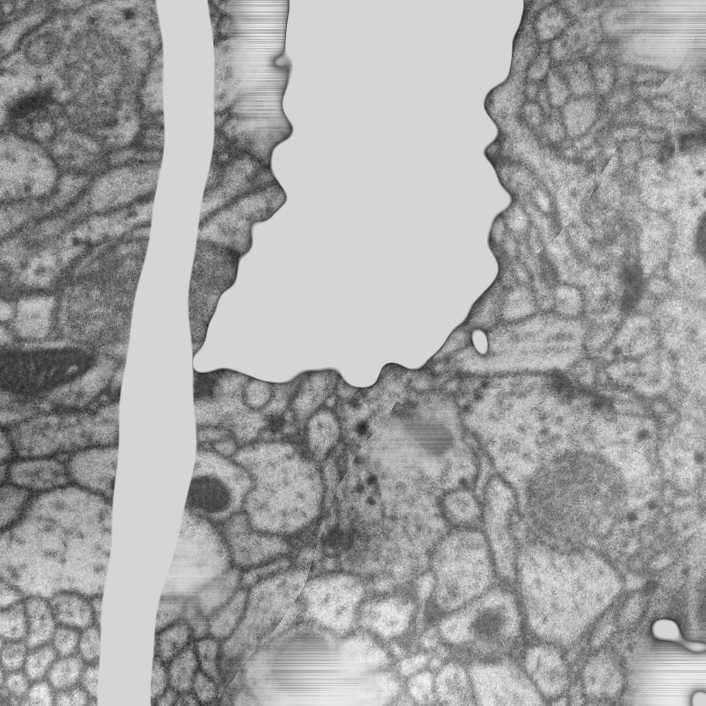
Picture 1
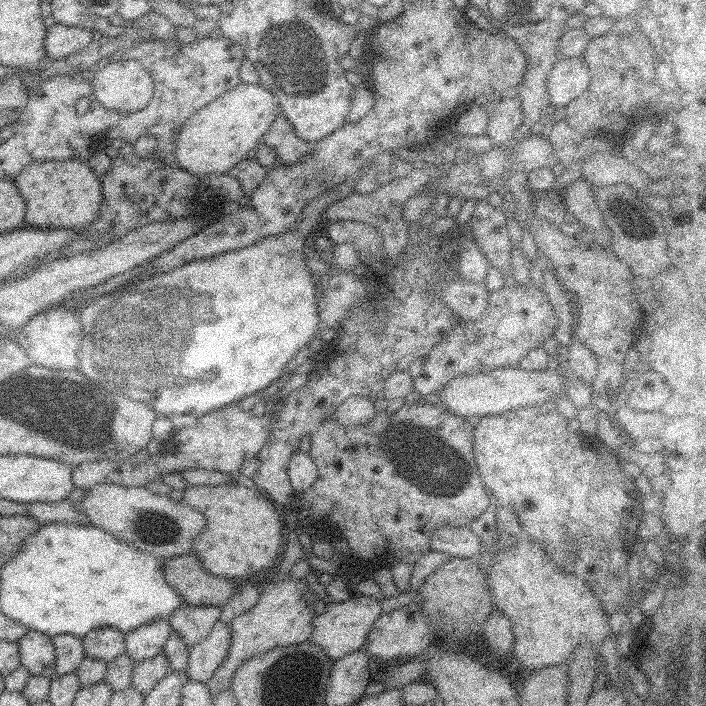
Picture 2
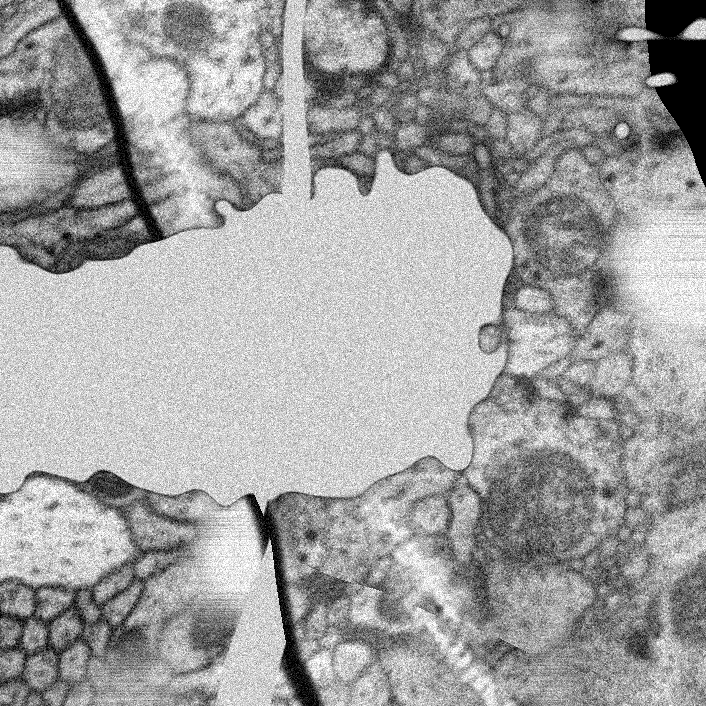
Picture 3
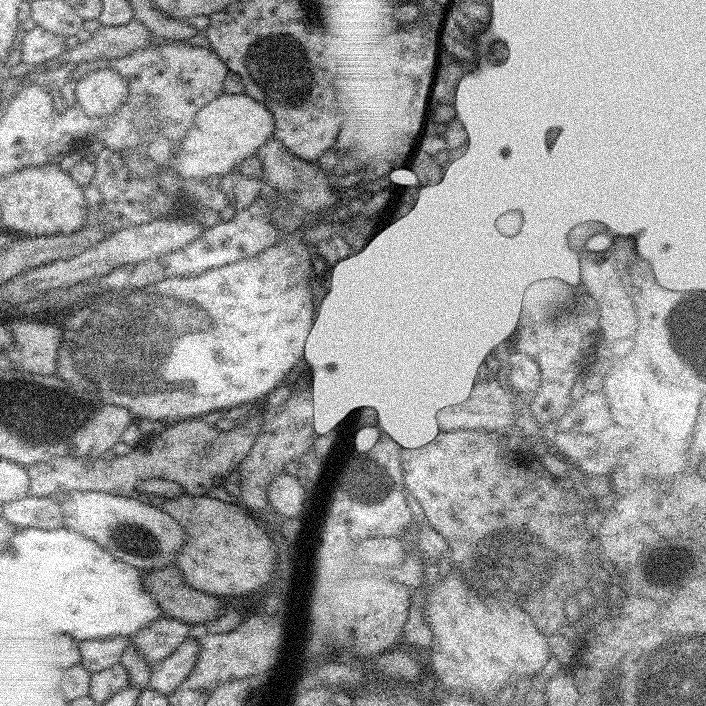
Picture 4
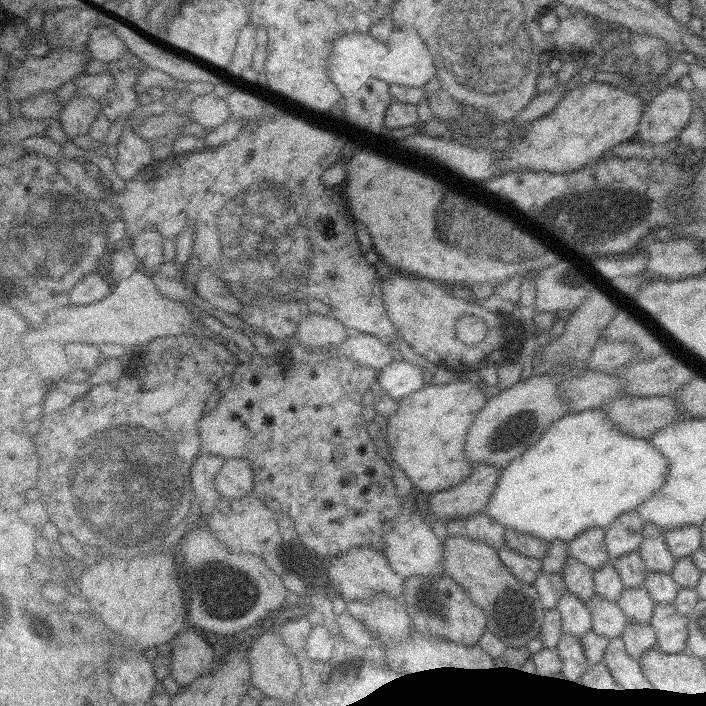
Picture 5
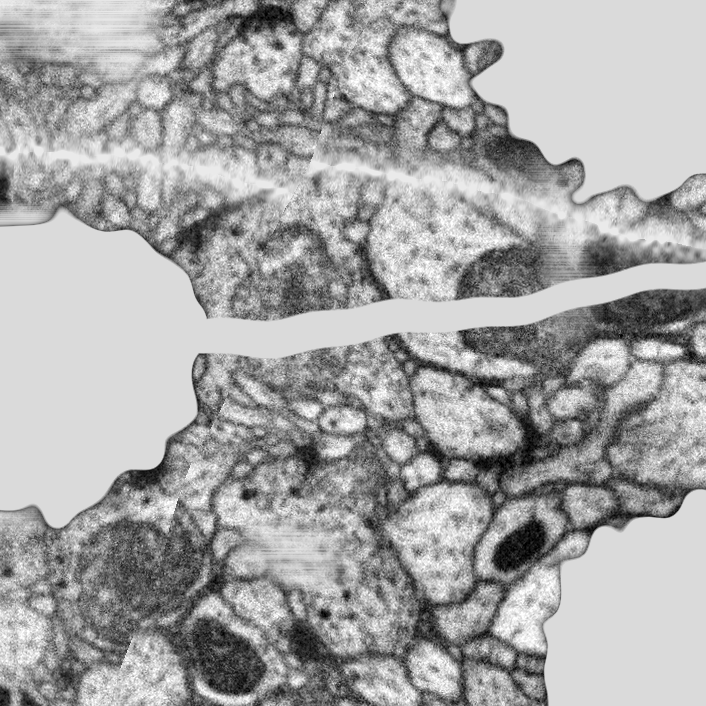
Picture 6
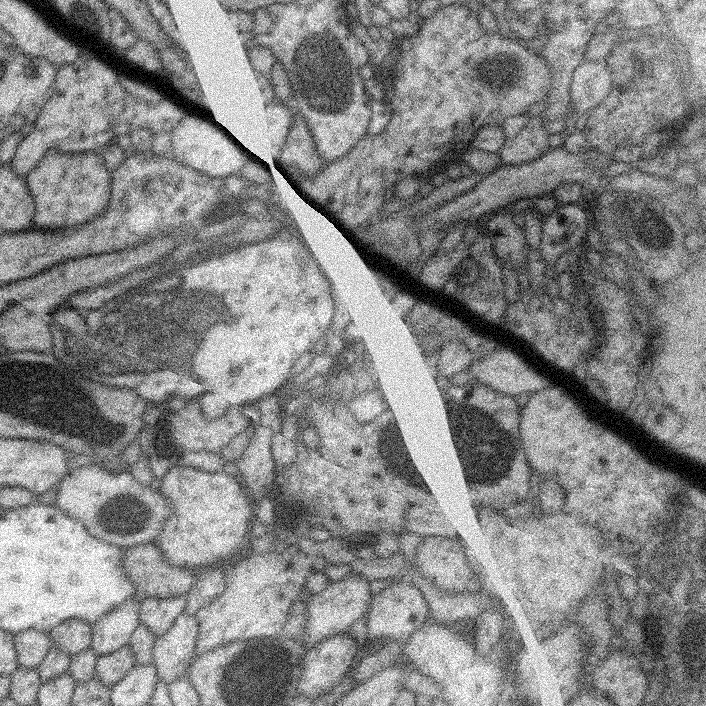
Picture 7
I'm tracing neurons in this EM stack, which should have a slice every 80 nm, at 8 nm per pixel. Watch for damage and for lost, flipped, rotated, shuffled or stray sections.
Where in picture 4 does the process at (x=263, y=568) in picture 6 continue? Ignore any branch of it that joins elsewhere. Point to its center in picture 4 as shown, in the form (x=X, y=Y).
(x=386, y=552)

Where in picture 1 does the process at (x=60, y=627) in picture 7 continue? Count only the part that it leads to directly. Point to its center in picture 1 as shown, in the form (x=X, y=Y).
(x=70, y=612)

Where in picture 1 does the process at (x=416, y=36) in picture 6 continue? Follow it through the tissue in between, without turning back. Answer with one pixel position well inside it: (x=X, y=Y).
(x=232, y=68)

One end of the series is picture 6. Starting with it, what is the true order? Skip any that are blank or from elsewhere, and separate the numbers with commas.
6, 5, 3, 1, 4, 2, 7

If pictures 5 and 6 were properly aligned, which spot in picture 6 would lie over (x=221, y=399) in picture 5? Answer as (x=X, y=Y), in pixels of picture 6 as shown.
(x=242, y=476)

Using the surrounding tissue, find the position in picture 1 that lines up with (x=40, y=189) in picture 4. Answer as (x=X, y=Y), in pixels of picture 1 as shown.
(x=3, y=154)

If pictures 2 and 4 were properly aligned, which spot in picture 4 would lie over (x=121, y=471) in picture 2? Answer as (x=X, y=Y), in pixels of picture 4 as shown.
(x=88, y=477)

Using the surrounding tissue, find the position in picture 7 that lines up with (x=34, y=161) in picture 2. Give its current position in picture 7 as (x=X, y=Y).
(x=51, y=157)

